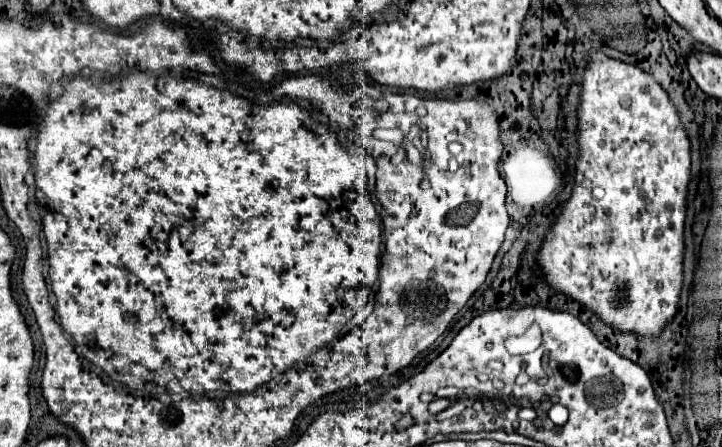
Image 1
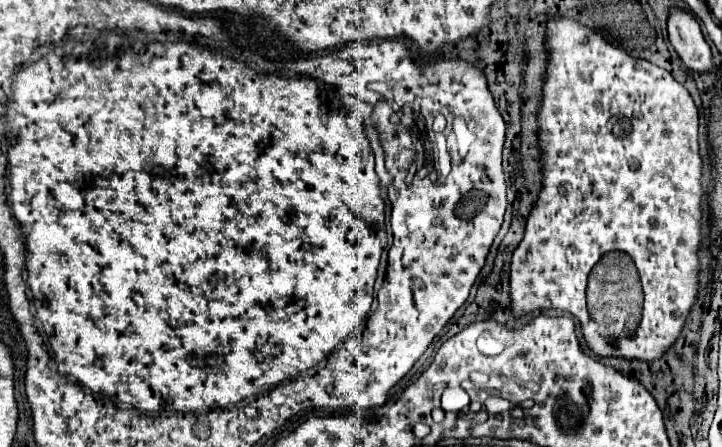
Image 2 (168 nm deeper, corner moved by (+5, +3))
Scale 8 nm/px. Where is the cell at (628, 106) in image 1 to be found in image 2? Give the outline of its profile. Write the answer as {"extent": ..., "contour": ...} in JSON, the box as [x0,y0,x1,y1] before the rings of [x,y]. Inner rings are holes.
{"extent":[510,18,702,362],"contour":[[[556,18],[548,24],[548,40],[546,48],[550,52],[550,62],[548,62],[548,74],[546,74],[546,84],[544,84],[544,94],[542,94],[542,110],[540,110],[540,148],[542,148],[542,158],[544,158],[544,180],[542,180],[542,192],[538,194],[538,200],[526,220],[526,234],[518,248],[512,254],[512,266],[510,266],[510,298],[512,298],[512,310],[516,314],[524,314],[528,310],[536,308],[562,308],[574,314],[584,332],[584,340],[588,346],[598,354],[598,356],[622,356],[626,360],[646,360],[652,362],[660,358],[678,338],[684,320],[696,302],[698,294],[698,244],[700,244],[700,196],[702,196],[702,186],[700,186],[700,168],[702,168],[702,158],[698,154],[698,110],[694,106],[694,100],[690,98],[688,90],[678,84],[670,72],[646,62],[632,58],[624,50],[614,48],[610,42],[606,42],[600,34],[592,32],[586,26],[580,26],[578,22],[570,18]],[[610,250],[620,250],[626,252],[640,274],[642,288],[644,288],[644,308],[642,308],[642,320],[636,328],[636,332],[628,338],[602,338],[596,332],[596,326],[592,324],[592,318],[588,314],[586,301],[586,288],[588,284],[588,274],[594,268],[594,264],[608,254]]]}

